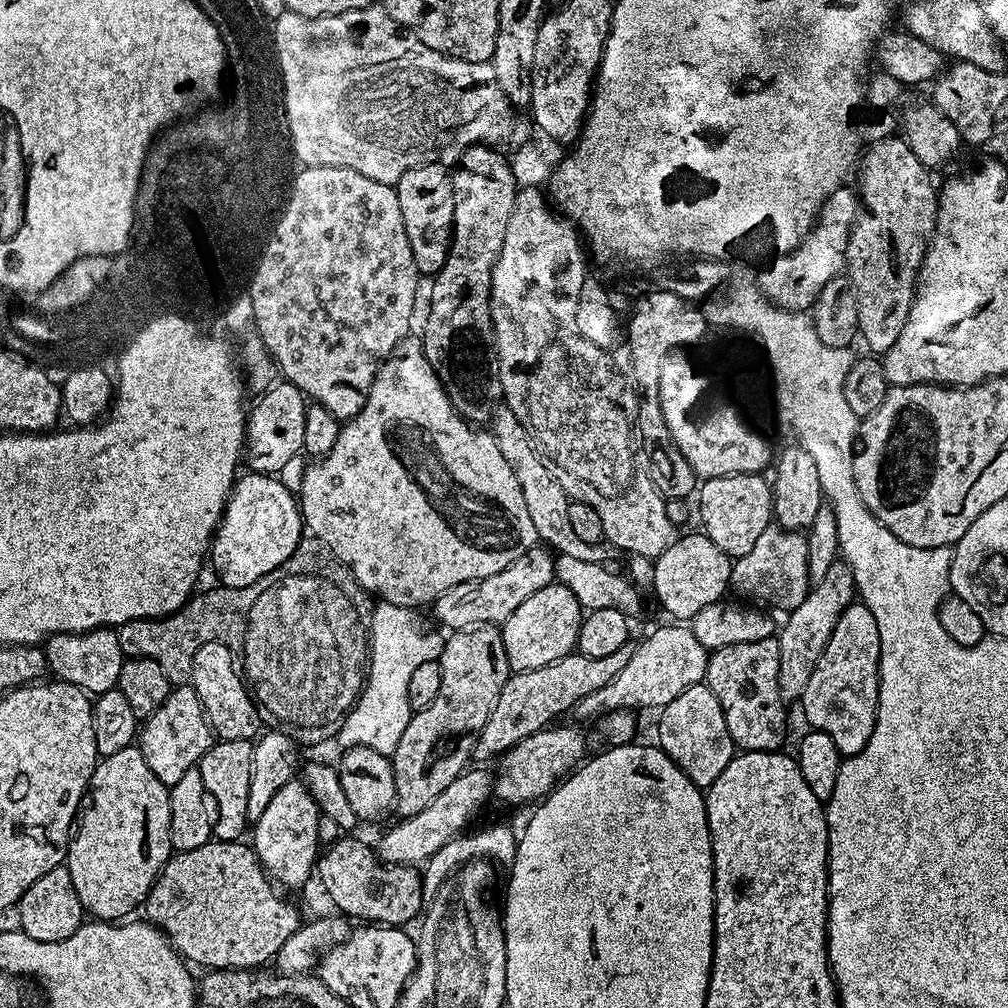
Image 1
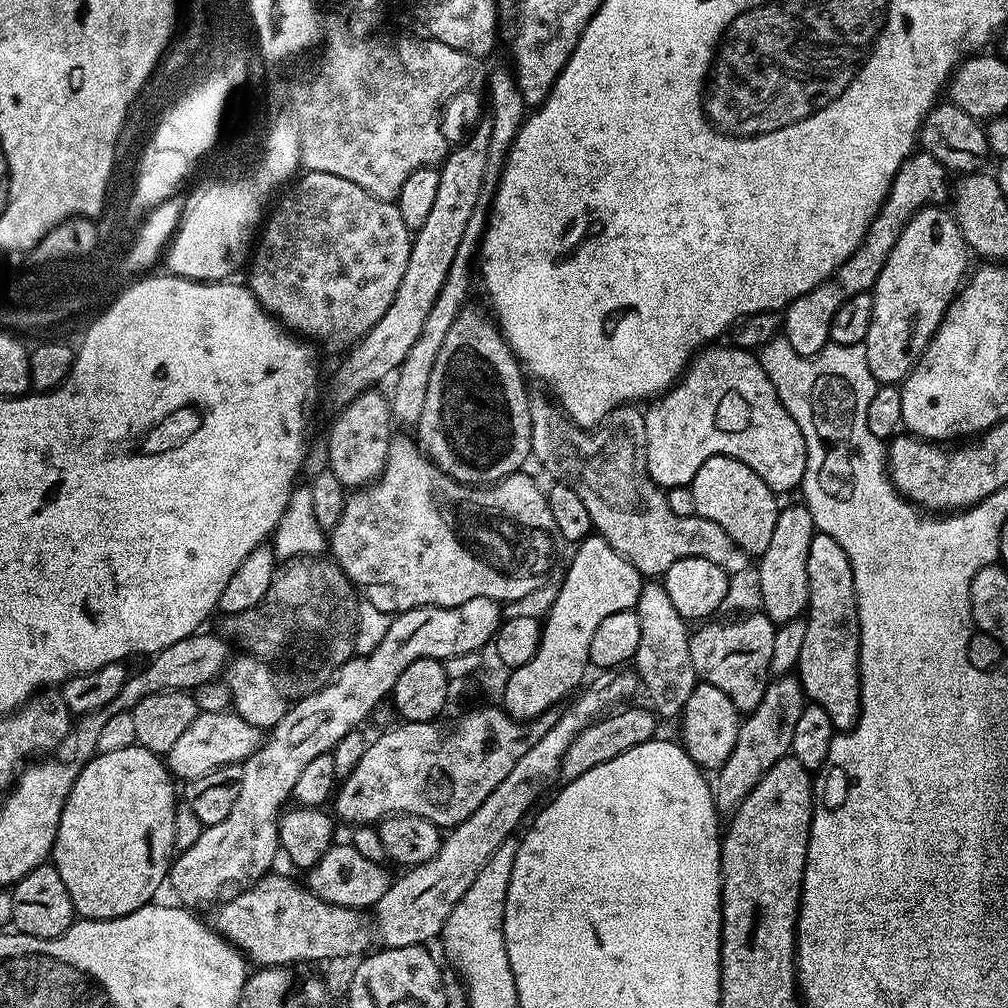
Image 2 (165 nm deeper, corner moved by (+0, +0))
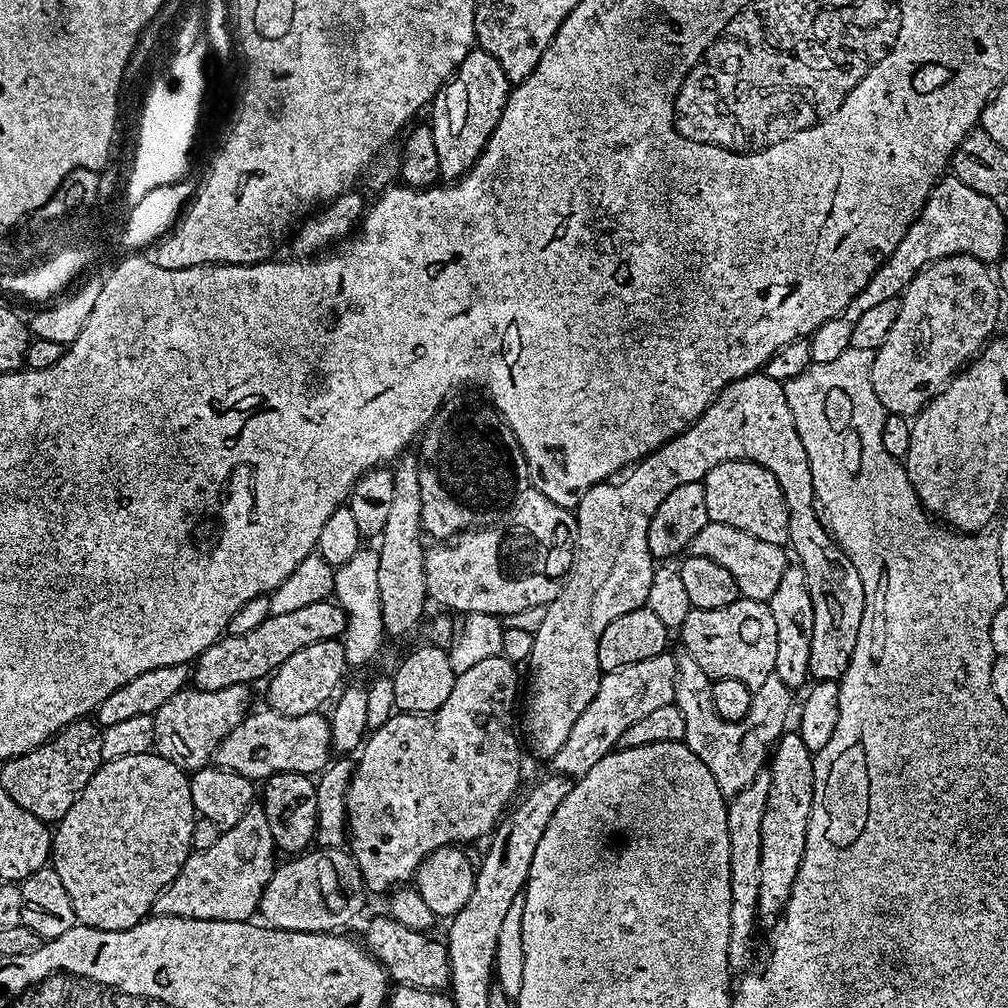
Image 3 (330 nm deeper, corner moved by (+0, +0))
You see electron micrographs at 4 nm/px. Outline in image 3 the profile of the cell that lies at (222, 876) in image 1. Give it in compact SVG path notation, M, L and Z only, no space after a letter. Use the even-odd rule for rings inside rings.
M381 914L368 928L366 948L380 962L393 985L406 988L444 990L449 987L448 950L443 943L431 940L431 935L414 932L398 921Z

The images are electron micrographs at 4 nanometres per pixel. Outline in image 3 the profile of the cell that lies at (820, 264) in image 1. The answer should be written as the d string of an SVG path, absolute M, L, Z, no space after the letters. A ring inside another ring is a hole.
M954 178L941 179L925 198L915 220L904 231L904 236L896 243L892 252L880 261L879 268L868 279L868 284L852 299L842 316L828 320L812 333L808 342L809 359L815 364L821 364L838 358L838 354L850 346L851 325L871 308L887 305L891 296L892 299L899 297L905 285L928 263L946 256L975 257L985 262L997 261L1001 252L1005 251L1006 244L1004 216L996 204L999 203L993 197L978 194L978 190L970 190L970 186Z

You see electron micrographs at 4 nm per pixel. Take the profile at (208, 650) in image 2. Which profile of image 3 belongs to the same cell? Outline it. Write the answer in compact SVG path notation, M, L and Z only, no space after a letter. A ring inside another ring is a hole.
M330 600L317 601L298 610L286 612L286 614L269 615L254 630L242 635L226 634L207 646L193 663L190 672L191 683L199 690L210 690L211 692L217 692L232 685L254 684L254 681L271 675L275 668L298 650L313 645L314 642L339 639L345 630L345 624L345 612L337 603Z

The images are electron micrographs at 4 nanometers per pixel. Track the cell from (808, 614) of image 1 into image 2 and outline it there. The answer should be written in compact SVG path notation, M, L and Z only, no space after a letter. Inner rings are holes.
M792 674L779 675L769 681L767 690L762 696L762 700L743 721L740 723L738 732L738 739L735 742L734 750L731 756L727 758L726 762L721 768L717 769L716 784L715 780L712 786L713 800L716 804L719 813L730 814L735 811L736 807L741 804L749 790L756 785L761 777L769 771L779 761L783 759L792 749L795 723L798 722L799 715L806 707L806 697L804 695L803 687L799 679Z

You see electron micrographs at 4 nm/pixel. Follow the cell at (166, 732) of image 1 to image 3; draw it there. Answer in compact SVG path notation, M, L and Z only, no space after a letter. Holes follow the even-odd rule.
M271 710L263 711L253 711L245 716L238 726L220 739L214 753L219 767L242 774L250 781L260 782L279 772L316 774L329 763L331 736L327 715L311 712L301 716L283 716Z

